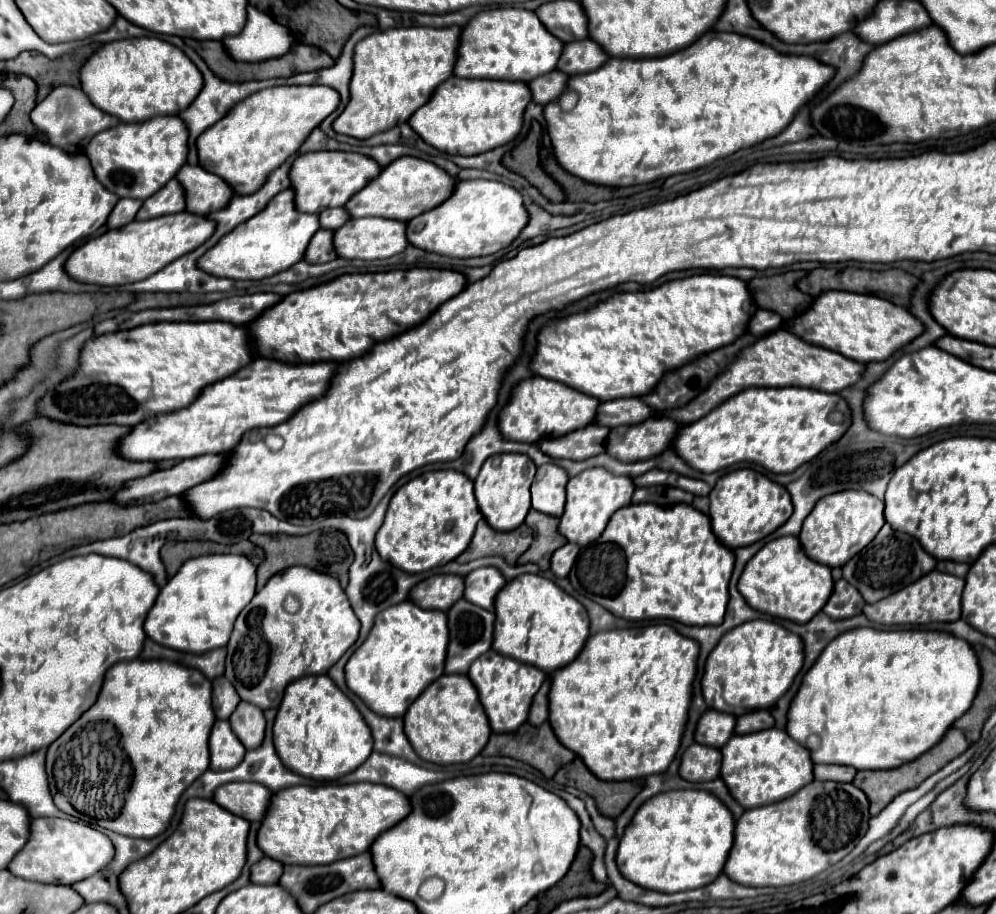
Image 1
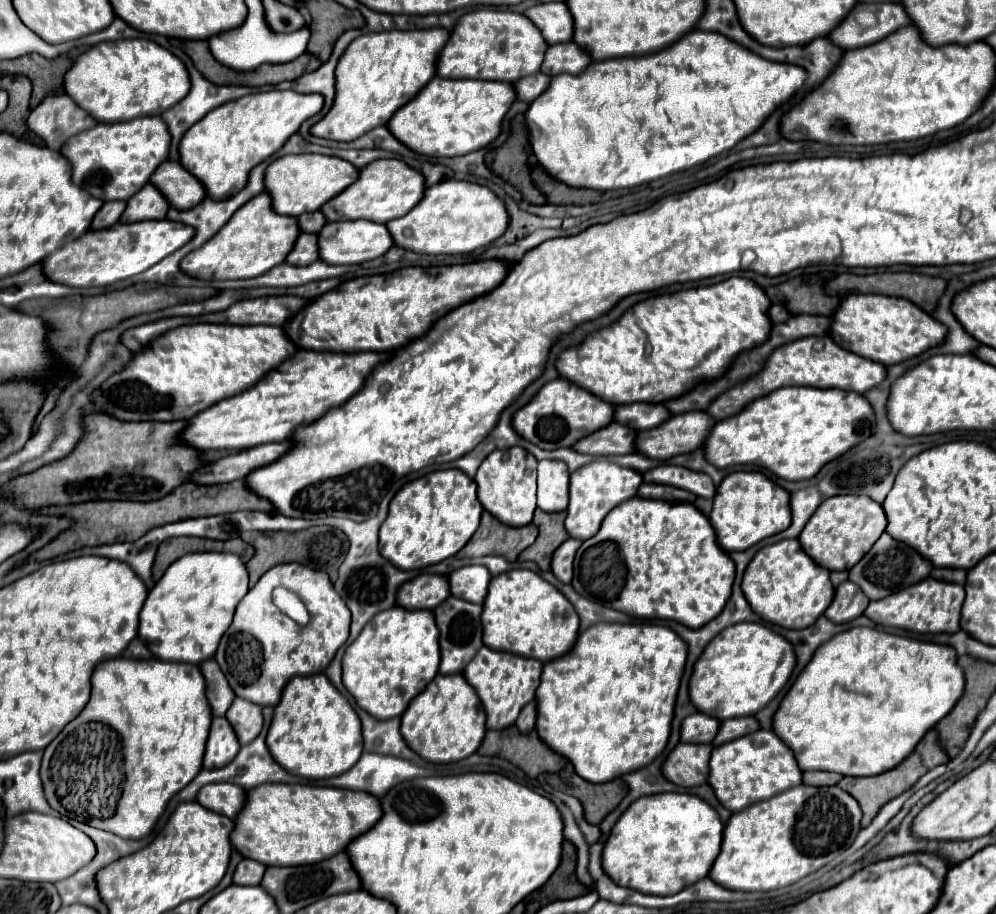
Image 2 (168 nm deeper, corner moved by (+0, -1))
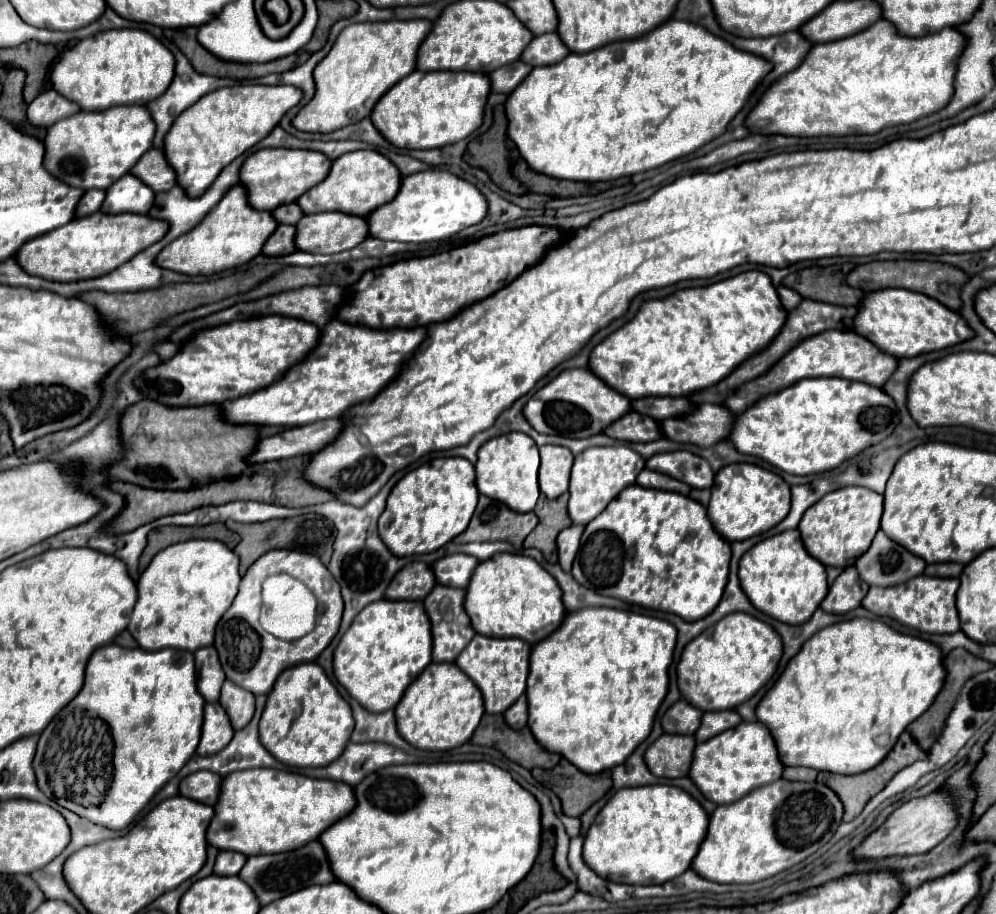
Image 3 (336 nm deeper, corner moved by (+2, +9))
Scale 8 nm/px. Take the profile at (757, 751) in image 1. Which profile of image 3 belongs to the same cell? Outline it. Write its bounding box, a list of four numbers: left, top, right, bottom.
[689,722,783,804]

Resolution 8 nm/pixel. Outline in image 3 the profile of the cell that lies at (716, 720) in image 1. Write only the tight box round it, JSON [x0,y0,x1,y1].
[661,700,703,734]

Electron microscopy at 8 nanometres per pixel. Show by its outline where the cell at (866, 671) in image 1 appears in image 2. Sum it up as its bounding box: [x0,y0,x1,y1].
[773,626,963,776]

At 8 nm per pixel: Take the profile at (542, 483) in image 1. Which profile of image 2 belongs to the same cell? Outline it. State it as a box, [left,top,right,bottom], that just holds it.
[537,460,569,512]

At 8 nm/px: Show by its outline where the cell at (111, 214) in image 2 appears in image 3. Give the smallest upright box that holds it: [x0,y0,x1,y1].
[77,192,105,216]

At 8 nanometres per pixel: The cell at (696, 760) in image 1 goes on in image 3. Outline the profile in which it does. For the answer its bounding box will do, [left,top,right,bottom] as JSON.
[645,734,697,778]

